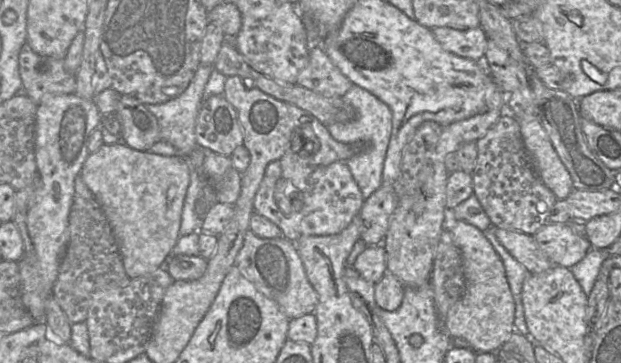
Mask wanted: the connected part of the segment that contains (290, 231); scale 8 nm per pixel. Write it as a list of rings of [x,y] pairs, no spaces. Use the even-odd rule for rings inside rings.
[[[294,134],[293,144],[291,141],[289,150],[280,159],[267,166],[253,204],[254,212],[276,224],[281,229],[282,236],[293,243],[306,236],[340,233],[360,213],[364,204],[362,192],[346,162],[338,161],[328,165],[310,166],[307,161],[310,154],[299,156],[296,153],[301,152],[301,141],[302,139]],[[281,178],[290,181],[295,188],[293,199],[302,203],[301,209],[292,210],[289,214],[280,210],[274,193],[276,183]]]

